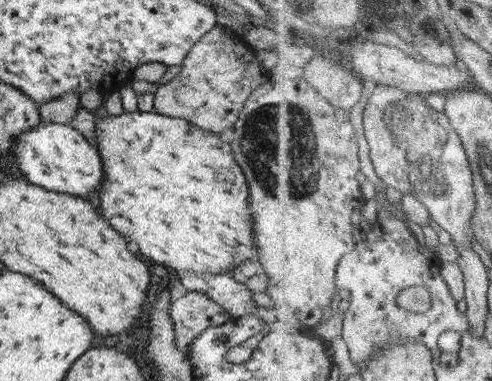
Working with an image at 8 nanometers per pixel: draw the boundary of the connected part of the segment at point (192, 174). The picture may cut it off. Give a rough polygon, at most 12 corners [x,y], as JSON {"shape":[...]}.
{"shape":[[140,110],[95,121],[101,219],[148,259],[257,261],[219,134]]}

